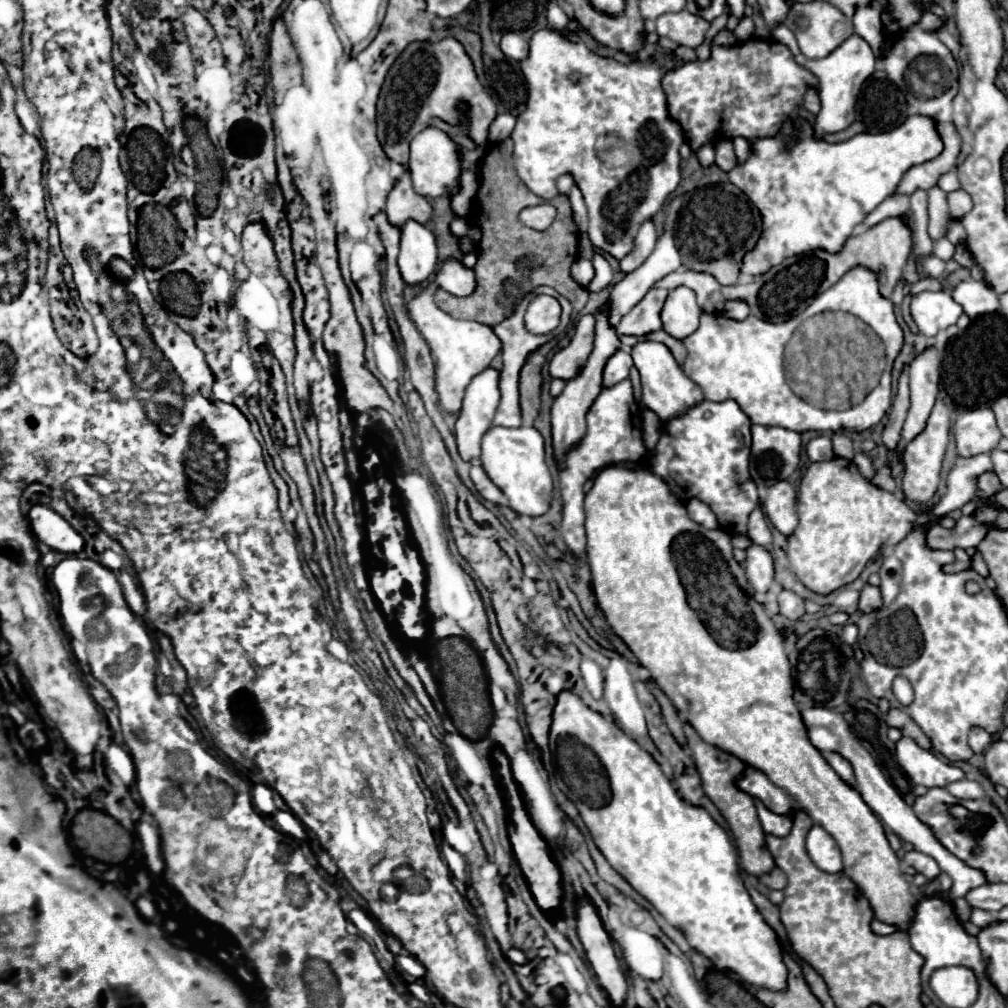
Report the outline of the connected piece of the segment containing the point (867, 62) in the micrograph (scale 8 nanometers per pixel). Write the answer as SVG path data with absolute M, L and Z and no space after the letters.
M782 23L782 25L776 25L772 31L772 37L784 45L790 47L790 51L794 53L794 59L810 69L818 81L820 81L820 111L816 115L816 121L812 123L814 125L814 133L818 133L818 137L826 135L826 133L838 133L842 129L846 129L852 121L854 121L854 107L856 107L856 97L858 97L858 91L862 87L862 83L872 75L874 67L876 67L876 57L870 49L870 45L858 37L858 35L852 35L850 39L846 39L838 49L834 49L828 57L824 59L806 59L798 45L796 45L796 39L794 39L794 33Z

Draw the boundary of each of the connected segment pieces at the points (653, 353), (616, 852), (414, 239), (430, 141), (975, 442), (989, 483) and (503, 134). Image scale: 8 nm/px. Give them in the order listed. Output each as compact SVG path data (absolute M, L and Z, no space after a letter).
M654 341L636 343L632 347L632 361L634 361L634 367L640 371L642 403L650 411L654 411L660 417L660 421L678 417L678 415L686 413L686 409L694 407L696 403L700 403L704 399L702 389L698 389L698 385L694 385L694 381L690 381L690 377L684 375L684 371L680 369L680 365L676 363L674 355L670 353L670 349L666 345L654 343Z
M560 691L556 695L550 725L550 745L556 745L554 757L558 763L570 763L568 773L564 773L564 783L568 785L564 793L578 807L582 821L586 823L606 861L618 873L622 873L622 877L644 899L648 899L668 923L678 927L688 939L690 947L704 953L716 969L734 971L754 987L784 991L788 971L782 963L782 951L776 933L766 925L748 891L744 889L736 847L730 843L726 831L708 815L708 811L686 805L664 777L652 755L634 739L630 739L614 721L586 707L584 701L572 691Z
M406 221L400 229L398 267L406 285L414 287L436 271L436 239L432 231L416 221Z
M428 127L420 131L412 141L410 141L410 161L408 161L408 171L412 175L414 191L422 197L440 197L446 195L450 197L452 193L458 191L458 179L460 179L460 159L456 155L458 145L440 129Z
M992 409L962 411L954 423L956 447L960 457L974 457L978 453L990 453L998 447L1002 437Z
M988 471L988 473L978 477L978 493L976 493L978 497L990 497L1000 489L1002 489L1002 485L1000 485L998 477L992 471Z
M504 113L504 115L498 115L494 119L494 125L490 125L490 133L488 133L488 141L490 143L500 143L504 139L510 137L512 129L516 125L516 117L510 115L510 113Z

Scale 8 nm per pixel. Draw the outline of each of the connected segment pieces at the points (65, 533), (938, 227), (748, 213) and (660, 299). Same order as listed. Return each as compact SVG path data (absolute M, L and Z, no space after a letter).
M34 505L28 513L30 529L38 541L62 553L80 553L84 539L72 525L46 505Z
M932 187L928 191L928 215L930 215L930 223L928 223L928 235L936 241L940 237L946 235L948 225L952 221L950 213L948 213L948 205L946 205L946 195L942 189Z
M724 183L724 185L706 185L700 189L694 189L690 193L686 193L682 197L682 209L678 213L678 231L676 231L676 239L678 239L678 247L680 247L680 255L684 259L684 267L690 271L704 271L710 273L718 283L722 285L734 285L738 281L738 273L740 273L740 261L742 255L752 249L760 237L762 231L762 217L758 213L758 209L750 203L750 199L732 183Z
M652 287L644 299L634 305L634 309L630 313L626 313L626 317L622 317L622 321L616 325L618 335L648 335L652 331L660 331L662 329L662 321L660 321L660 309L664 305L668 291L664 289L656 289Z

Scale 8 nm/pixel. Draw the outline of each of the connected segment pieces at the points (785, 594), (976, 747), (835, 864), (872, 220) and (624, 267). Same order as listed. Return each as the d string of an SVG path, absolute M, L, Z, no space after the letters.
M782 589L780 591L778 605L780 605L780 615L790 619L790 621L798 621L804 615L804 601L802 601L802 597L798 597L790 589Z
M974 727L974 729L970 729L968 743L970 743L970 747L972 747L972 751L974 751L974 753L982 753L982 751L992 743L992 737L990 737L984 729Z
M814 825L806 837L806 851L810 859L826 873L840 873L842 871L842 855L836 841L820 827Z
M896 193L890 195L886 201L882 201L882 205L878 205L866 219L864 219L864 227L874 227L876 223L888 219L888 217L900 217L902 213L910 211L910 197Z
M646 221L646 223L640 227L638 235L636 235L632 253L628 253L628 255L620 261L620 271L630 273L630 271L638 269L638 267L648 259L648 255L654 251L654 245L656 245L656 229L654 229L654 223L652 223L652 221Z

